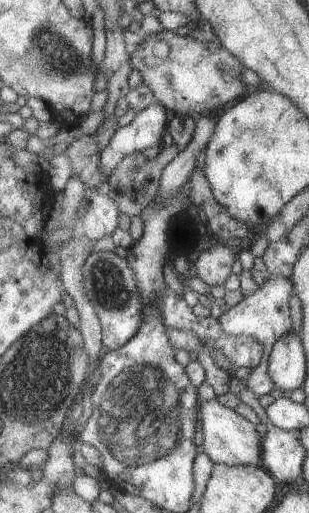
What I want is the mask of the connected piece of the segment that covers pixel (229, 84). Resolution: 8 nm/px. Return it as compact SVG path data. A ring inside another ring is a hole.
M160 31L145 35L140 45L129 49L130 67L141 76L142 85L152 92L171 114L197 117L199 114L217 113L224 105L240 99L246 86L240 81L242 63L234 59L220 44L180 36L173 31Z

